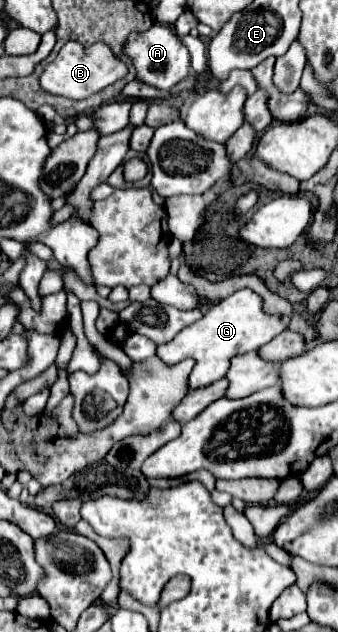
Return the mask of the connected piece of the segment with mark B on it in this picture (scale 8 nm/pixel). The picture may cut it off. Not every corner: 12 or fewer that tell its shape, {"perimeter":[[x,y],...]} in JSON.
{"perimeter":[[69,41],[43,71],[53,95],[85,99],[125,75],[105,43]]}

